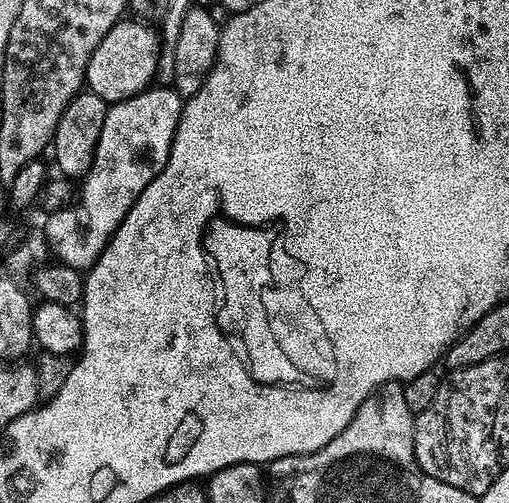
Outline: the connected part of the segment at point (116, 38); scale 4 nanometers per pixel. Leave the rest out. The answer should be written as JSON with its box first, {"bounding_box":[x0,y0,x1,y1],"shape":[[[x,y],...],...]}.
{"bounding_box":[85,18,163,105],"shape":[[[122,18],[117,21],[107,38],[99,42],[95,54],[91,54],[91,62],[87,62],[85,84],[88,91],[99,94],[99,98],[103,98],[110,105],[138,96],[154,83],[163,45],[160,35],[149,28],[152,27],[148,23],[135,18]]]}

